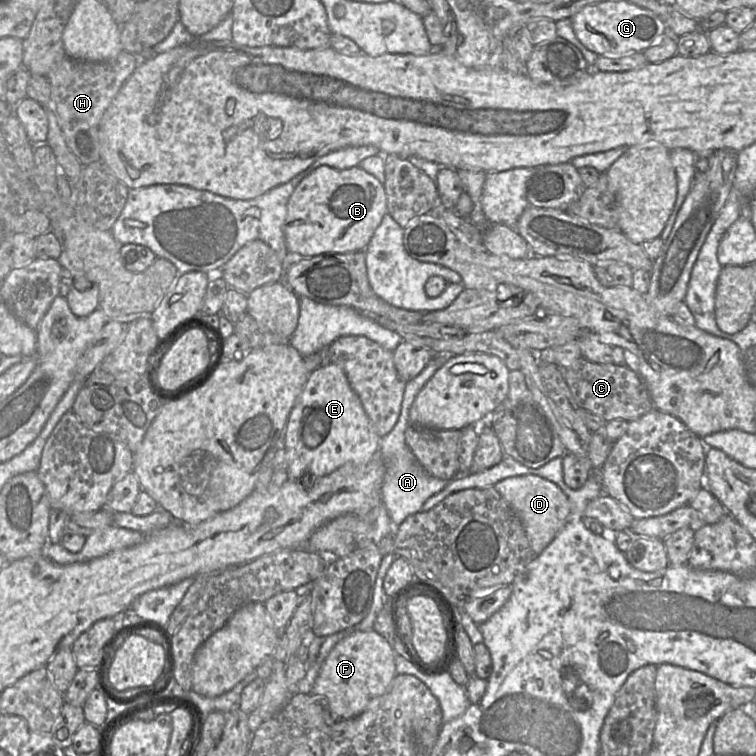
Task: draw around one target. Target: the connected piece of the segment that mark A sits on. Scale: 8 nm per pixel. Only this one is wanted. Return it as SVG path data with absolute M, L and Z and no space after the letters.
M437 353L418 376L406 383L399 419L394 428L380 439L379 455L385 465L381 500L395 526L399 526L408 516L421 511L424 503L449 483L449 481L432 476L420 465L405 442L405 431L410 425L410 409L418 394L451 356L453 354Z

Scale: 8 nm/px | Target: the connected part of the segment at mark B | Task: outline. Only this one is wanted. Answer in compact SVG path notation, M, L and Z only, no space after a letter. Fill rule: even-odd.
M320 166L298 184L287 204L284 235L290 254L289 261L325 253L364 251L386 213L387 203L384 185L360 166L345 170Z

